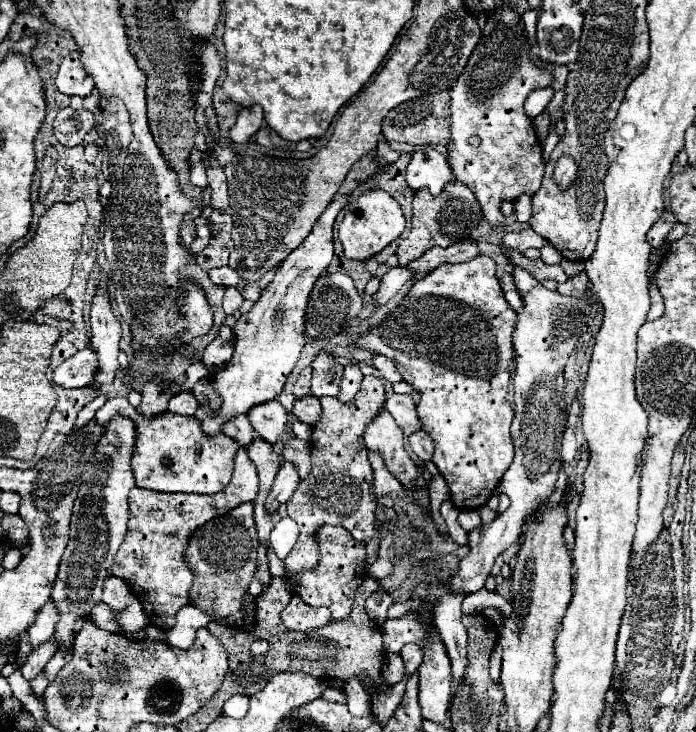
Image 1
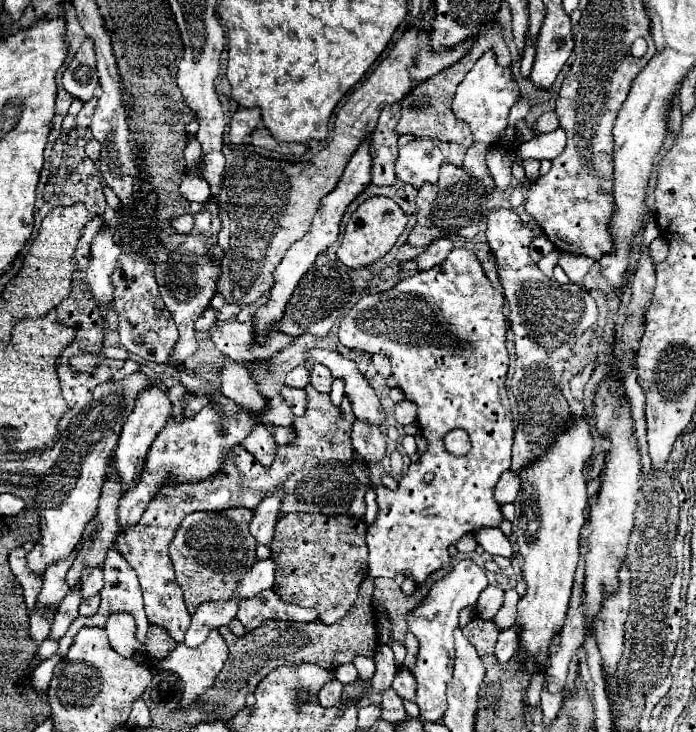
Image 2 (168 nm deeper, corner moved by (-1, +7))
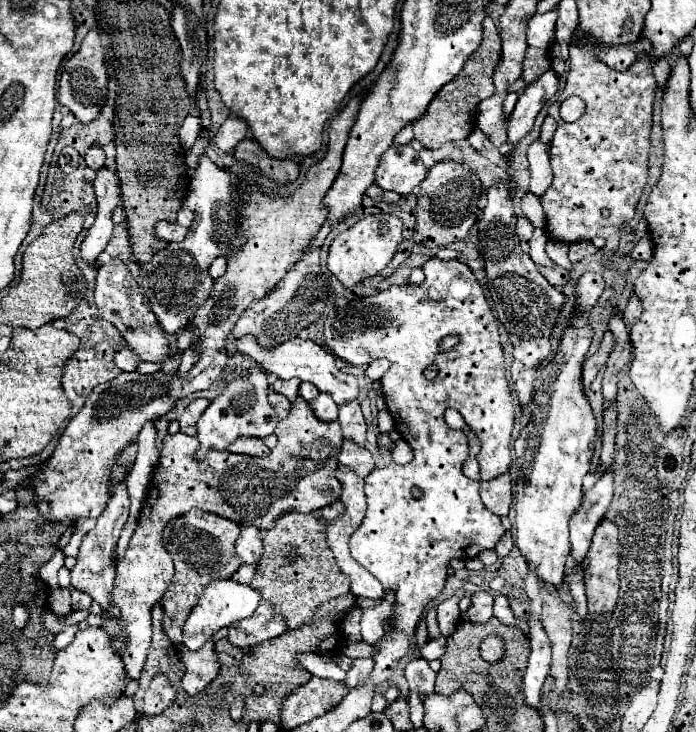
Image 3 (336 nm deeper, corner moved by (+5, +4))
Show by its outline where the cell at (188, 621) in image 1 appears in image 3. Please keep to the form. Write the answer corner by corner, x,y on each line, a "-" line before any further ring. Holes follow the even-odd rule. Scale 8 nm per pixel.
231,578
209,584
209,588
205,588
201,600
189,614
187,622
183,624
183,644
189,650
199,650
219,628
231,626
233,622
239,622
239,620
251,616
255,612
255,608
259,606
259,602
261,602
261,590
253,588
251,584
241,584

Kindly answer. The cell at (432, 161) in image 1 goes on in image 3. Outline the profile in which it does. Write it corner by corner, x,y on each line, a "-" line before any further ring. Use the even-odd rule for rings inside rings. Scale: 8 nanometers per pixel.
391,144
379,160
375,184
379,184
383,190
409,194
425,176
427,168
417,150
413,150
411,146

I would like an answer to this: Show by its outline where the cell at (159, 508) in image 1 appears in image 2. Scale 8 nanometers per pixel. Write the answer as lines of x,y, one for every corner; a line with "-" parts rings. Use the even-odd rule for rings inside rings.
307,385
305,391
307,411
303,417
295,417
291,425
297,439
291,445
283,445
277,449
271,467
265,469
249,451
237,445
225,459
225,471
221,471
217,477
209,477
207,481
191,484
174,482
163,486
157,497
149,501
139,525
119,535
117,547
125,561
133,567
141,583
147,621
169,629
171,637
175,637
177,643
185,639
191,615
183,603
183,593
175,581
173,565
169,559
169,543
185,515
193,511
223,511
233,507
257,509
259,501
267,493
271,493
275,485
283,485
285,499
289,497
287,505
283,503
281,511
305,511
325,515
339,513
355,517
365,515
363,497
369,485
369,469
367,465
359,465
357,461
353,461
351,425
355,421
355,415
351,411
351,403
343,399
343,407
335,407
329,395
317,393
311,385

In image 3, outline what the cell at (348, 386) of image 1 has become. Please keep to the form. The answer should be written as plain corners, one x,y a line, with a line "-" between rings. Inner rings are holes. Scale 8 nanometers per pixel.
321,392
321,394
311,402
311,408
313,408
315,416
321,418
321,420
327,420
327,422
337,420
337,404
335,404
333,398
331,398
329,394
325,394
325,392

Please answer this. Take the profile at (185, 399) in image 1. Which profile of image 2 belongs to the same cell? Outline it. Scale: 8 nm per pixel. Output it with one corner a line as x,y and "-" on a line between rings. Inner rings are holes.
189,397
189,405
185,409
187,417
193,417
195,413
199,413
205,405
209,403
209,397

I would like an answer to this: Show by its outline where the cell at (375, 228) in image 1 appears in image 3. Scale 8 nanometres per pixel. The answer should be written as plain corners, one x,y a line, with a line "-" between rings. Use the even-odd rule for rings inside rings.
369,214
361,218
355,226
351,226
347,232
341,232
331,242
327,268
347,288
353,288
357,282
379,274
389,264
401,242
401,228
403,224
395,214

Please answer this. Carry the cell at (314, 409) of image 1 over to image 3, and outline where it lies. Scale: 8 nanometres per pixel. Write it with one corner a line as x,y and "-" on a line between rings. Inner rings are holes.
269,388
269,402
273,404
273,408
275,408
275,412
277,412
277,416
279,416
279,418
285,418
285,416
289,414
291,402
289,402
285,396
277,394
273,388

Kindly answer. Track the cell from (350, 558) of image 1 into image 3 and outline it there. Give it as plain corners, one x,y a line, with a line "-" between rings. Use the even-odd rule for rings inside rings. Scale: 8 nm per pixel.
341,502
311,514
287,512
263,536
263,556
251,584
263,592
263,598
273,602
283,618
287,618
291,630
309,624
321,604
349,592
349,578
337,568
335,556
327,544
329,522
343,514
345,506

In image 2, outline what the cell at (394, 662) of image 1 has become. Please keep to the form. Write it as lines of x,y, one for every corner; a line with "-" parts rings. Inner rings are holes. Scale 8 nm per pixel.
403,667
403,669
395,675
395,679
393,679
393,689
397,691
397,695
399,695
401,699
405,699
405,701
415,701
415,677
413,677
413,673
411,673
407,667

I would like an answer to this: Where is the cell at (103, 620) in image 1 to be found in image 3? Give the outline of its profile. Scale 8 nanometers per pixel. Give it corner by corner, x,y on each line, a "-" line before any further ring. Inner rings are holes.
73,586
68,587
71,594
71,603
73,610
89,610
93,599
91,596
87,596
87,593
79,592
73,588

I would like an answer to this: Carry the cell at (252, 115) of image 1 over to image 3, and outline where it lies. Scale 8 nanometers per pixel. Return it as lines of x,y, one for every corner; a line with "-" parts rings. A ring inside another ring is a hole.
227,118
221,124
221,128
219,128
217,136
215,136
215,146
219,150
223,150
223,152
231,152
245,138
247,130
249,130
249,126
247,126
245,120
241,120
241,118

